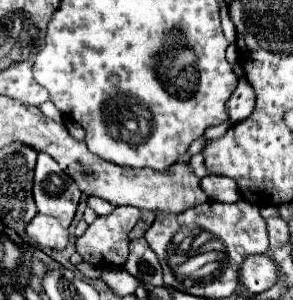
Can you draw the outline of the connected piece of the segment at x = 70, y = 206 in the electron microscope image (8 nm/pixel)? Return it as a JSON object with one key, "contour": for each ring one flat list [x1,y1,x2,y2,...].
{"contour":[[41,152,35,168,33,198,41,214,55,216,63,228,69,228,81,194,75,182,71,182,71,178,67,178,63,170,59,170,49,154]]}

